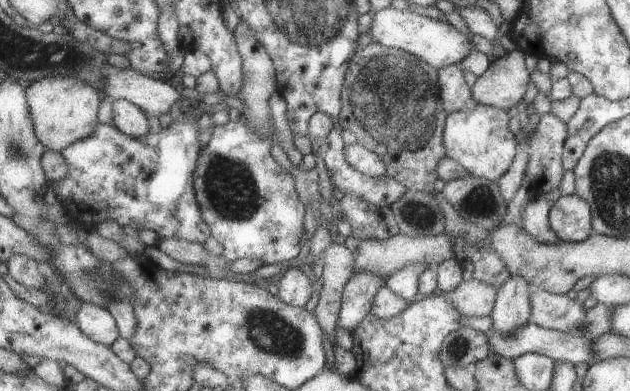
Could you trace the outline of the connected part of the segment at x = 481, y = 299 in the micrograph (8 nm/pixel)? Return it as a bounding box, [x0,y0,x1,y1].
[442,278,496,317]

